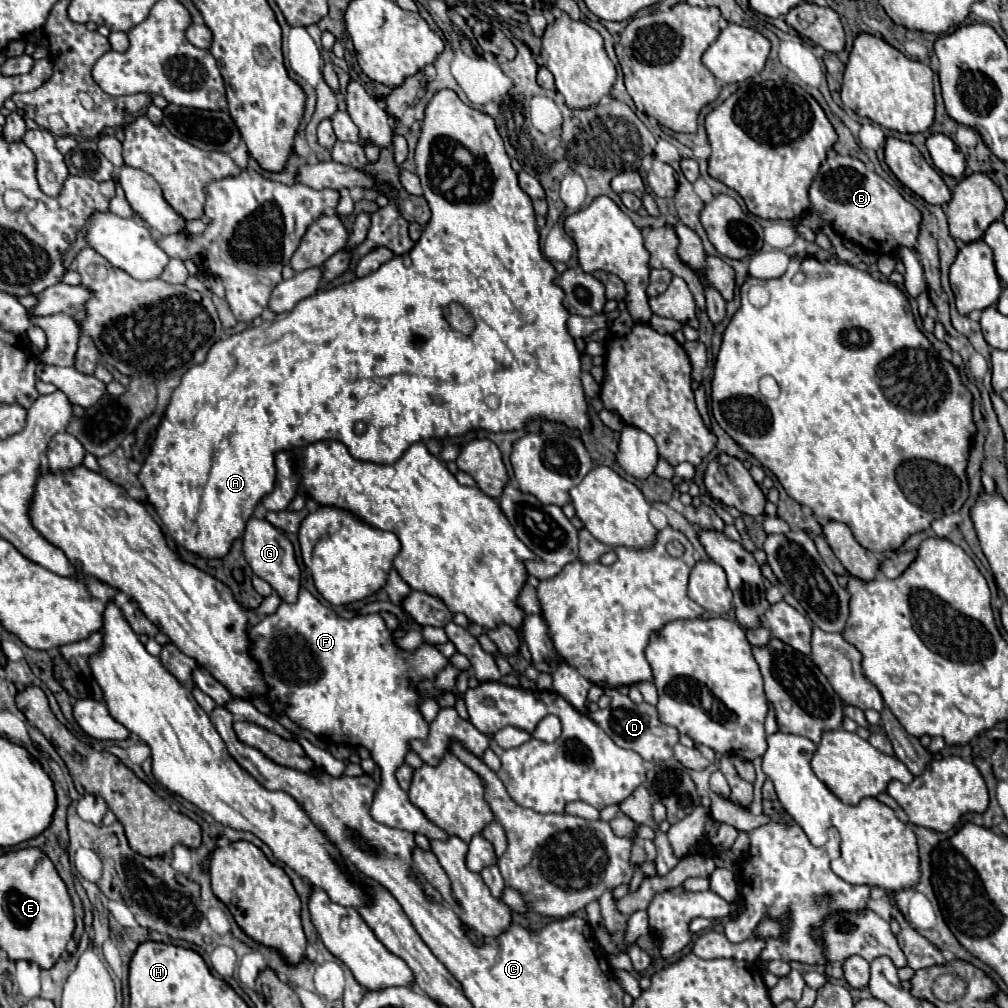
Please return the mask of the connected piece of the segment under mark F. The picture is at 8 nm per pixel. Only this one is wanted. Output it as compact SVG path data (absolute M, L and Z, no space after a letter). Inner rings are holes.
M300 588L298 600L294 604L282 602L272 616L266 616L248 632L254 642L250 654L260 664L262 676L268 684L268 698L288 704L286 716L292 722L310 730L318 738L324 738L326 742L364 746L370 750L372 760L382 772L380 788L376 790L370 816L384 826L408 830L412 834L424 834L428 840L448 840L448 834L434 826L408 800L408 794L398 786L394 776L410 752L408 740L428 736L428 724L416 708L424 696L412 690L412 686L426 678L432 680L448 664L448 658L432 644L420 646L414 652L404 652L394 646L394 638L390 636L380 614L354 616L350 620L342 618L330 606L324 606L318 598L314 598L306 588Z

